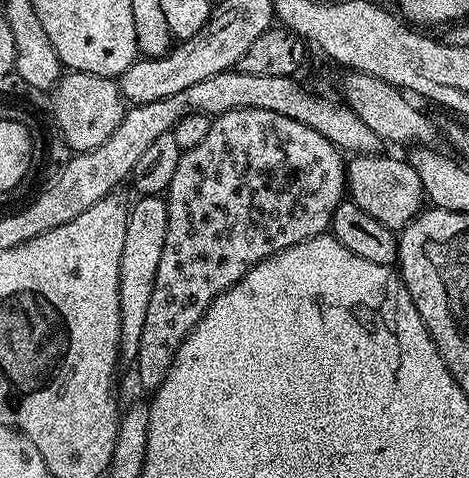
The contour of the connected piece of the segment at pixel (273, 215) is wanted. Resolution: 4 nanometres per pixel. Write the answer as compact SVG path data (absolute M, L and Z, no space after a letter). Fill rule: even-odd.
M239 108L231 112L216 115L207 128L207 137L195 148L181 151L179 165L175 168L175 176L171 176L171 184L167 191L167 244L163 244L163 257L159 259L159 272L155 272L155 289L151 291L151 305L147 308L147 316L143 323L143 336L139 339L139 352L135 369L140 384L153 391L160 386L166 373L171 368L175 352L183 339L197 327L201 317L207 312L209 305L224 290L230 290L235 283L251 268L255 268L265 258L271 258L278 250L286 250L300 242L306 242L317 234L326 233L330 229L333 213L339 203L346 197L345 184L346 159L331 140L319 136L315 128L307 128L307 124L299 124L299 120L291 120L291 116L279 116L279 112L267 112L267 108Z

